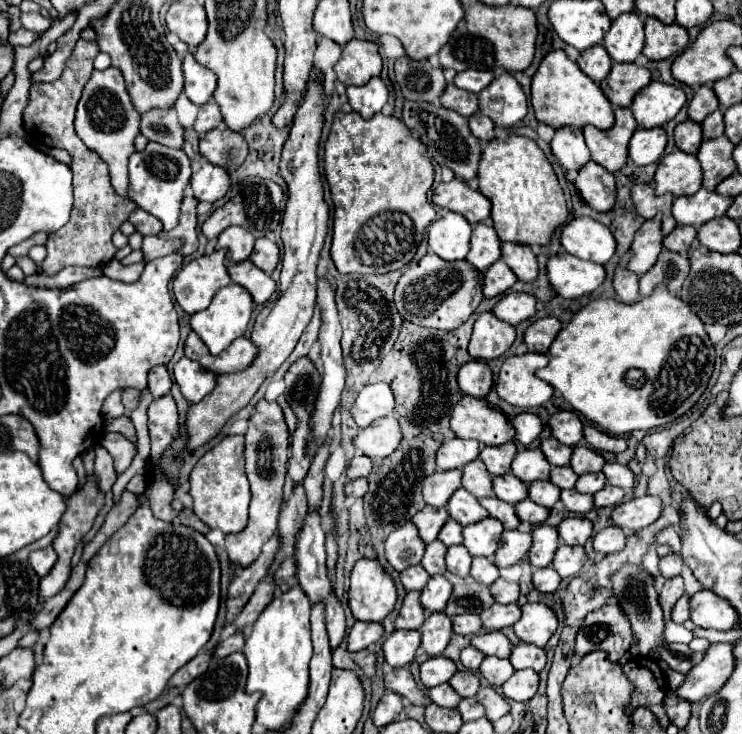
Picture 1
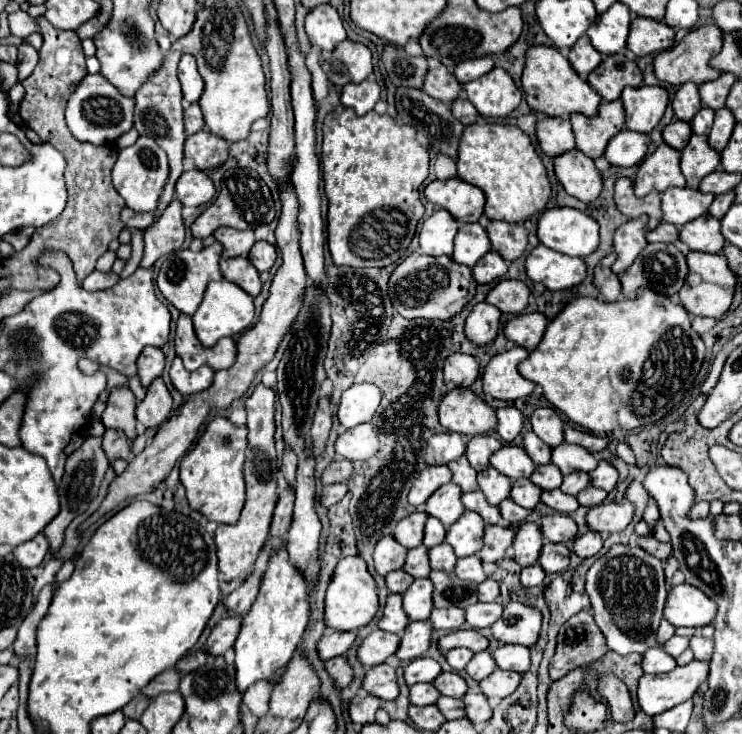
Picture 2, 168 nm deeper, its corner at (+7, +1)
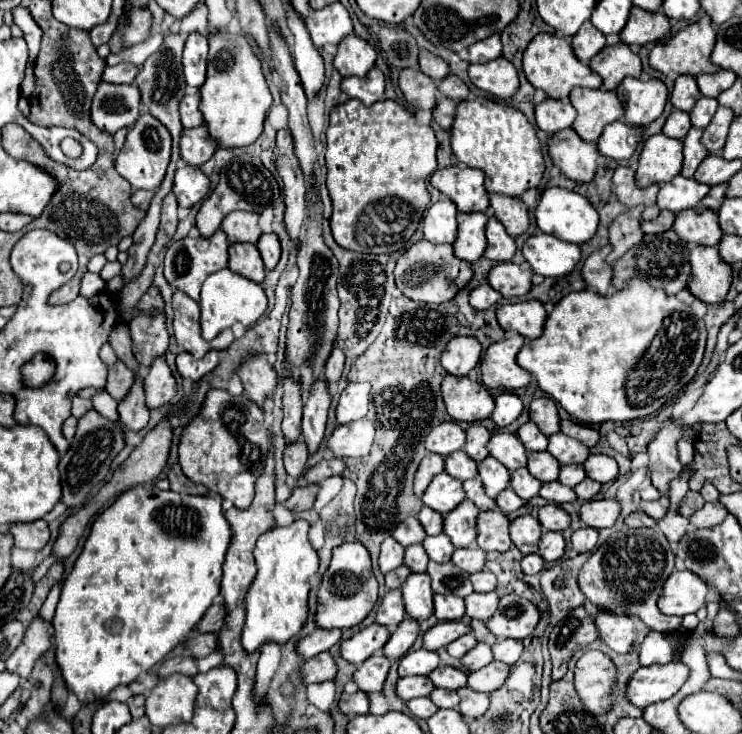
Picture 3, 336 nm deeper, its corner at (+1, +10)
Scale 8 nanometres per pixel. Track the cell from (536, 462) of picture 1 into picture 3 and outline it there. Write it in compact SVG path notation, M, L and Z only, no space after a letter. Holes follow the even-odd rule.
M493 433L487 443L489 455L501 461L509 471L527 465L527 451L517 435L513 433Z

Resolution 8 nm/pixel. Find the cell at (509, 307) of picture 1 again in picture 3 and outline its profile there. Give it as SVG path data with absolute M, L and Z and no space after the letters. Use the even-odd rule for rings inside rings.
M511 261L509 263L497 263L489 271L487 281L503 297L523 297L531 289L531 271L525 271Z

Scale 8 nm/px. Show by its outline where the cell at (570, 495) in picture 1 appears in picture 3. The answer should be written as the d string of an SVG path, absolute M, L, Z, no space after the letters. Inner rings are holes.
M551 481L551 483L543 483L539 495L551 503L569 503L575 501L575 491L571 487L561 485L559 481Z

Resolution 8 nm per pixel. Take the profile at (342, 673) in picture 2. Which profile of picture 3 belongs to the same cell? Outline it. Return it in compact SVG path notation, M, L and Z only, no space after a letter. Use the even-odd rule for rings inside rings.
M327 651L303 661L303 665L301 665L301 681L305 685L319 683L319 681L329 681L335 675L337 675L337 665Z

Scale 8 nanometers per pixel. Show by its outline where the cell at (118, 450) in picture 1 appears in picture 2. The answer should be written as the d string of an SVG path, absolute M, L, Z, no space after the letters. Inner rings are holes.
M117 388L111 392L107 400L107 408L103 412L103 424L105 428L115 428L121 430L129 442L137 438L135 434L135 396L129 388Z

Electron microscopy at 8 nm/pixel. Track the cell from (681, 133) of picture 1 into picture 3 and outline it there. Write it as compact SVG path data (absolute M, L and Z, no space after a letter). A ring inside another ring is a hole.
M675 109L675 111L667 117L667 123L665 123L665 127L663 127L663 133L665 133L667 137L673 137L673 139L683 139L689 129L691 129L689 113Z

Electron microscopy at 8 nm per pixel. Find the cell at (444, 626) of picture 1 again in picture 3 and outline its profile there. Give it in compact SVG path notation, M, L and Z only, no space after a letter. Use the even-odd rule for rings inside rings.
M405 617L397 625L397 629L391 633L389 641L385 643L383 655L387 659L391 659L391 661L399 661L411 649L417 635L419 635L419 623L415 619L411 619L411 617Z

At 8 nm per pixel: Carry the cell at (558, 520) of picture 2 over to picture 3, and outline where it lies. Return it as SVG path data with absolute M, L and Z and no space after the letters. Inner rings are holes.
M549 503L549 505L543 505L539 507L539 515L537 515L539 523L547 529L547 531L565 531L571 523L569 515L555 503Z

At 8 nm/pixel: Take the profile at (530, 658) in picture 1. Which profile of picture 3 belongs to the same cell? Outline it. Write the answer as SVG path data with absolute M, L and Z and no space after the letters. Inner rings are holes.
M501 639L495 645L491 645L491 651L493 651L493 659L513 665L515 661L519 661L523 653L523 643L519 639Z

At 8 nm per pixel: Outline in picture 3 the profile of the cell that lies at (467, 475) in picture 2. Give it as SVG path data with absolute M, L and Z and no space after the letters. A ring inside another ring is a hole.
M463 451L451 453L451 457L445 457L445 473L451 477L457 477L461 481L475 479L477 477L477 463L471 461Z

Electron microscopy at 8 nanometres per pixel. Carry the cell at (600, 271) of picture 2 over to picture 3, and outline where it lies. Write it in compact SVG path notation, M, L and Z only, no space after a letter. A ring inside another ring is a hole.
M599 251L591 253L583 267L581 267L581 277L587 283L589 289L595 289L599 295L605 295L611 287L611 265L605 263L605 259L599 255Z

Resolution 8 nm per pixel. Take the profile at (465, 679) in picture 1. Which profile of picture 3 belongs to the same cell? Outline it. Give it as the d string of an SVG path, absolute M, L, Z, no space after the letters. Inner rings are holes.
M441 663L431 675L429 679L433 681L435 687L443 687L443 689L451 689L451 691L457 691L461 689L463 685L467 685L467 675L461 671L461 669L455 669L455 667L449 667L445 663Z

